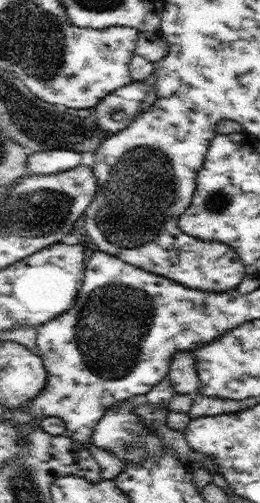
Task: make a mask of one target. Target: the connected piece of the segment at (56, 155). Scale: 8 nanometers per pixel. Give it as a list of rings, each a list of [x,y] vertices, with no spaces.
[[[41,150],[29,153],[28,175],[58,174],[80,165],[82,153],[75,150]]]

